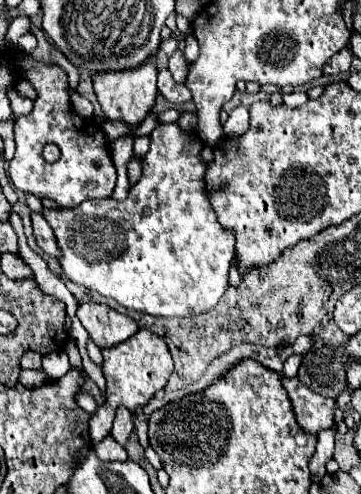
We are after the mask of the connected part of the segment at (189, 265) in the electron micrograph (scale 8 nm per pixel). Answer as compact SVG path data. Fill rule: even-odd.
M170 123L158 125L150 133L150 137L150 151L142 159L144 171L136 185L128 189L128 207L126 203L114 201L110 197L112 205L108 203L108 207L112 209L104 211L108 215L102 215L102 209L94 201L84 201L80 207L72 209L44 207L42 215L56 235L56 243L62 251L58 263L62 267L62 273L70 281L104 297L112 297L128 309L142 311L154 317L196 317L212 309L228 289L228 269L234 257L234 235L228 235L218 225L216 213L204 193L206 163L200 159L202 141L198 139L198 135L186 133L178 125Z

